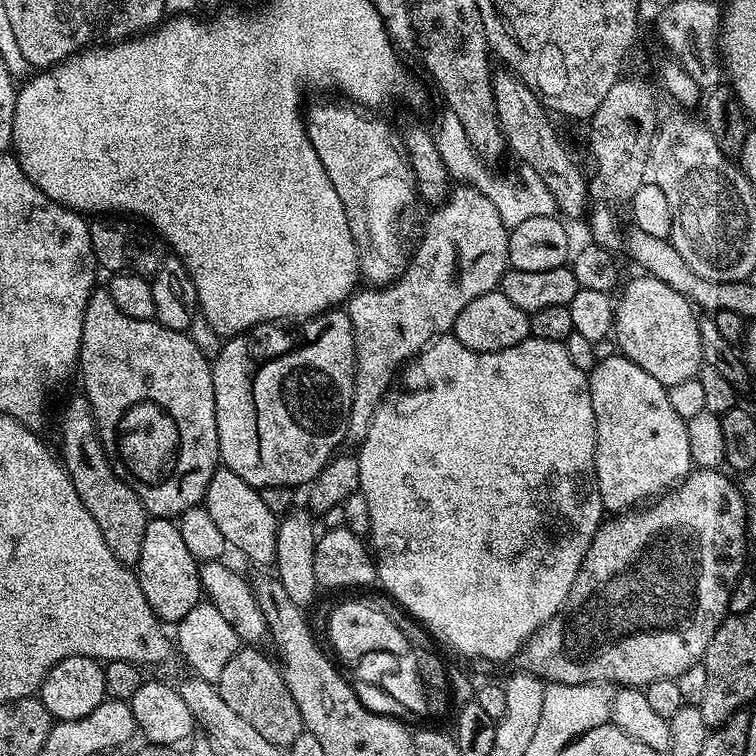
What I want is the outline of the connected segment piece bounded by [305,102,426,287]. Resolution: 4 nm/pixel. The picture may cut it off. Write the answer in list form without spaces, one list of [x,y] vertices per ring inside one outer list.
[[[320,102],[312,108],[310,106],[305,115],[305,128],[346,213],[346,222],[359,256],[360,276],[373,287],[384,287],[400,277],[412,260],[426,223],[422,214],[424,206],[417,194],[412,167],[397,141],[395,144],[389,124],[376,117],[375,113],[346,102],[340,103],[344,104]]]

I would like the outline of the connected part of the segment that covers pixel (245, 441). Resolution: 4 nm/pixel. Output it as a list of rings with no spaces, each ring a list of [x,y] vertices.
[[[329,310],[313,316],[307,321],[308,324],[300,333],[296,340],[284,329],[284,326],[277,326],[275,323],[259,324],[256,328],[250,328],[247,332],[239,332],[237,336],[227,337],[217,354],[216,360],[211,361],[212,377],[214,378],[214,406],[216,407],[216,421],[218,422],[218,446],[220,447],[220,458],[223,467],[229,468],[234,474],[238,474],[243,481],[250,486],[261,488],[286,488],[297,486],[296,484],[307,485],[316,479],[320,471],[333,458],[335,449],[339,444],[345,443],[347,434],[347,422],[352,409],[352,399],[354,398],[354,378],[356,377],[356,347],[354,346],[354,334],[352,333],[352,323],[347,311]]]

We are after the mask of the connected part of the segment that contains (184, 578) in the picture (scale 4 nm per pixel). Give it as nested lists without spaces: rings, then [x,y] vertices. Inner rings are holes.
[[[149,519],[144,541],[142,542],[142,554],[140,555],[138,565],[138,575],[142,590],[148,595],[148,601],[151,602],[153,608],[159,610],[158,615],[161,621],[169,622],[168,620],[172,620],[171,622],[179,622],[192,607],[201,603],[200,564],[190,554],[190,550],[186,550],[186,542],[182,542],[180,526],[175,519]]]

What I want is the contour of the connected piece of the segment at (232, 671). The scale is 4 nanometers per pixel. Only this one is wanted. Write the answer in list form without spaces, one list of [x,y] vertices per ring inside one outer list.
[[[241,646],[226,662],[222,670],[218,687],[222,702],[230,706],[241,718],[246,718],[266,742],[274,742],[282,749],[287,749],[306,731],[302,710],[298,710],[298,702],[284,681],[284,673],[261,649],[256,646]]]

